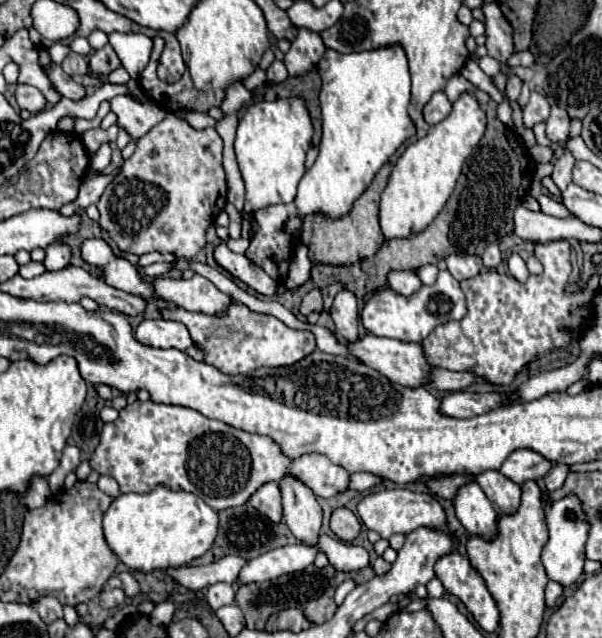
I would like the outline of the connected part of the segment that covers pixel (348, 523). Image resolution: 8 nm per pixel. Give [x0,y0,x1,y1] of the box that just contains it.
[329,508,361,542]

